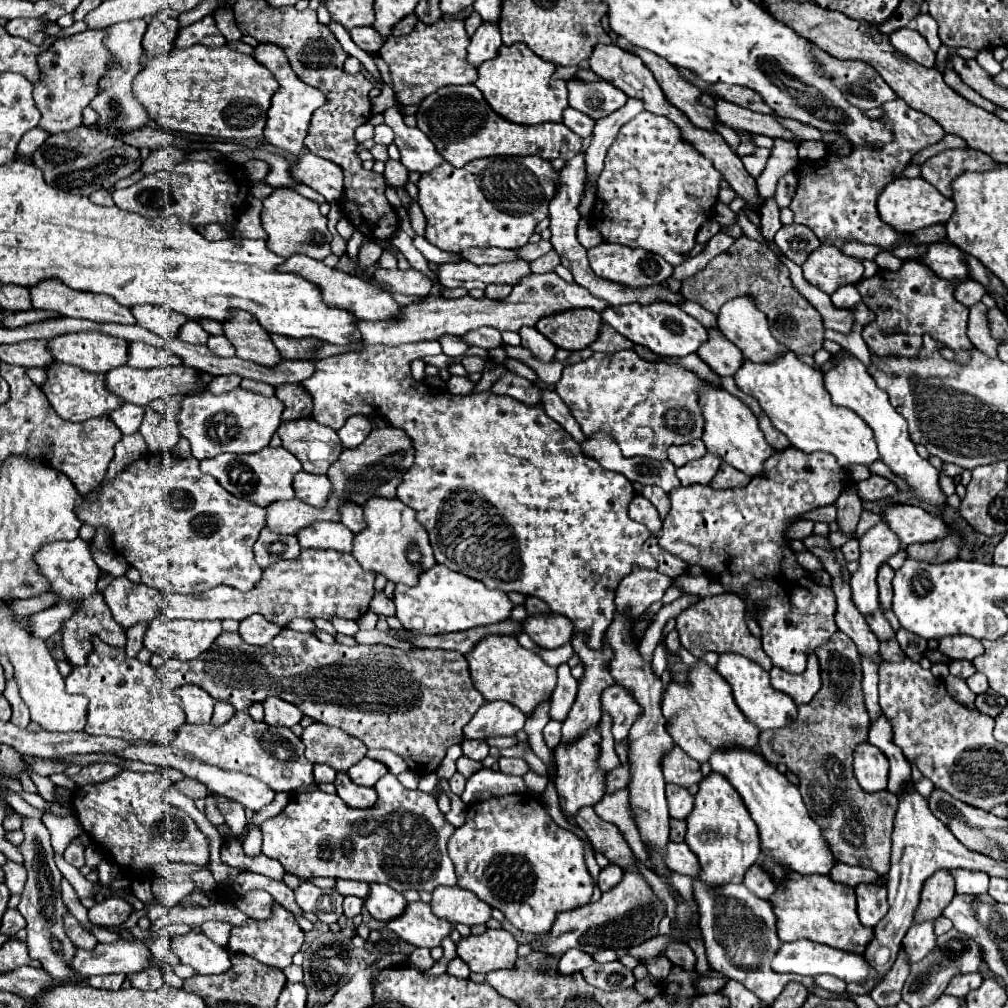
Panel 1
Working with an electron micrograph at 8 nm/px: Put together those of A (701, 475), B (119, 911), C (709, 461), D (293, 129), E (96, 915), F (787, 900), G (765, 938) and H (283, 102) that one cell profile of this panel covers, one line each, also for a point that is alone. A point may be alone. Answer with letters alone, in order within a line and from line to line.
A C
B E
D H
F
G

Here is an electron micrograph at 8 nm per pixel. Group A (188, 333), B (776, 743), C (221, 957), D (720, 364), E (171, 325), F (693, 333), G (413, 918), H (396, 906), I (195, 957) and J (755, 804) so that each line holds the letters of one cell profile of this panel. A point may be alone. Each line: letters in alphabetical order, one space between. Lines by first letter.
A
B
C I
D
E
F
G
H
J

